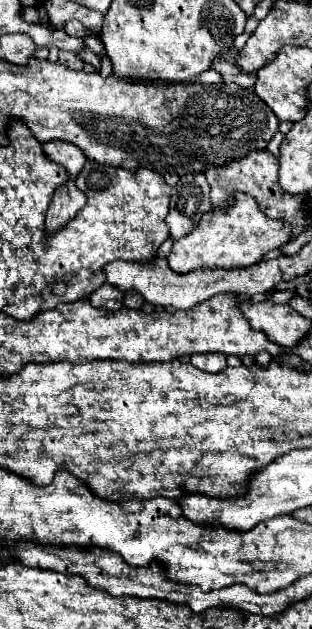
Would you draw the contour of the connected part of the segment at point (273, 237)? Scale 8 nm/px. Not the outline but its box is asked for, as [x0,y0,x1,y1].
[168,195,292,273]

